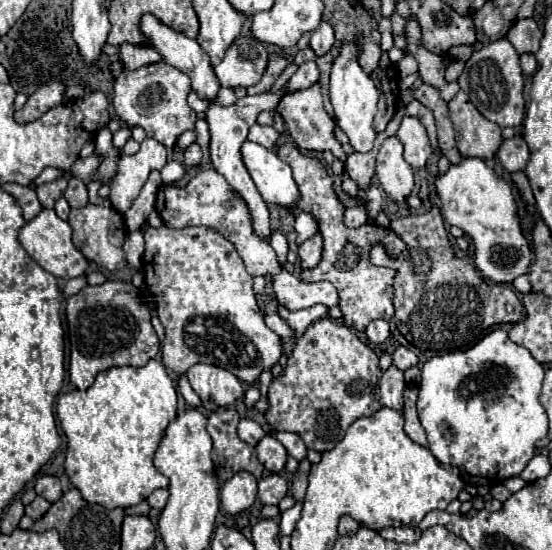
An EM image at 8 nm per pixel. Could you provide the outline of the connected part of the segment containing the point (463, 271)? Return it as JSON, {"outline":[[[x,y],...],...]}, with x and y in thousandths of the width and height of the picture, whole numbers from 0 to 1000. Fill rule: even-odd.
{"outline":[[[784,375],[770,389],[745,389],[708,404],[708,418],[726,429],[737,455],[723,465],[705,465],[697,447],[679,440],[672,447],[672,476],[679,484],[701,484],[719,491],[712,527],[716,527],[716,571],[712,582],[723,604],[759,636],[813,640],[839,636],[871,618],[879,600],[893,589],[940,585],[947,578],[947,556],[926,520],[908,516],[908,524],[886,524],[861,484],[821,462],[799,385]]]}

